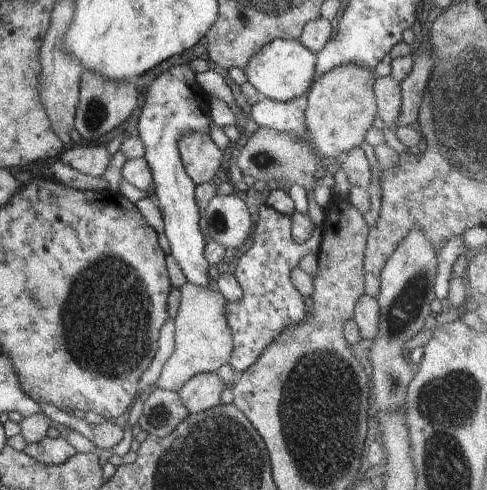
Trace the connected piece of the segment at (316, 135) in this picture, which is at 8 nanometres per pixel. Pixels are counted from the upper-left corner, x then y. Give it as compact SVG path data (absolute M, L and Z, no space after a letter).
M342 64L315 78L307 94L306 129L309 144L323 161L339 158L353 148L360 147L366 132L377 117L377 100L373 91L374 69L362 64Z

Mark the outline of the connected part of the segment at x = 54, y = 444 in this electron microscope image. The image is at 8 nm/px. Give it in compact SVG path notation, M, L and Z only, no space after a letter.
M64 437L43 438L38 444L27 444L23 451L36 462L54 465L60 465L70 460L77 453L74 446Z

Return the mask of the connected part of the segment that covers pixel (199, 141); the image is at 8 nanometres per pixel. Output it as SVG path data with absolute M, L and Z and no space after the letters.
M200 132L184 134L178 140L178 152L190 180L195 185L209 182L222 166L222 151L209 136Z

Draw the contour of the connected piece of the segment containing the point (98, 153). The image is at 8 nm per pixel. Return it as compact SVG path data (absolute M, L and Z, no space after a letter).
M94 142L89 146L83 143L78 145L62 153L62 162L92 178L103 176L113 158L106 148L107 144Z

